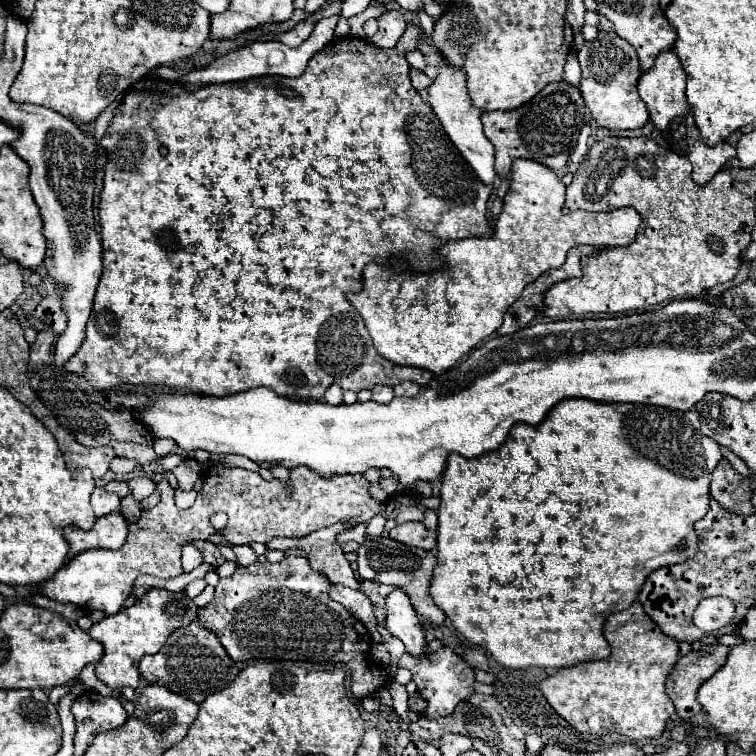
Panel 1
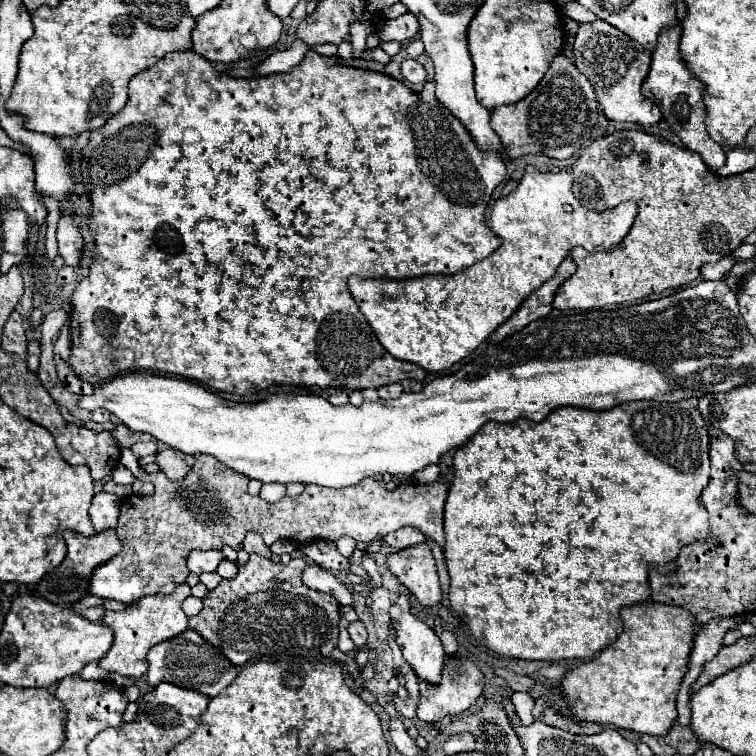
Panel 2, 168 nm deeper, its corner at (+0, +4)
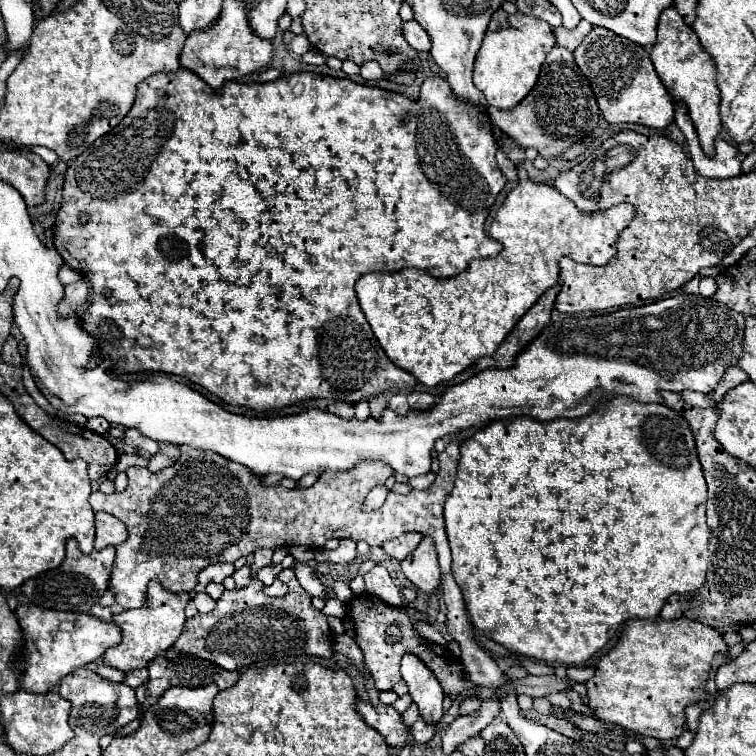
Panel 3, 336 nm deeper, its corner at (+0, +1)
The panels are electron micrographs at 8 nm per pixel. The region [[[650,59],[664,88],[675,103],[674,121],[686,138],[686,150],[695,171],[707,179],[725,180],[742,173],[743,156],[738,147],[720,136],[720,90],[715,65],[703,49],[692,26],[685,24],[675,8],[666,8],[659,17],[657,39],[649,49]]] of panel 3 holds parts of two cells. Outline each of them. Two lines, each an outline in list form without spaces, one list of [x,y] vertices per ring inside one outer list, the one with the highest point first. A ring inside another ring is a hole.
[[[666,8],[659,17],[657,39],[649,49],[650,59],[664,88],[674,103],[680,103],[691,119],[696,137],[707,157],[715,157],[715,141],[722,130],[720,122],[720,90],[715,65],[703,49],[692,26],[685,24],[675,8]]]
[[[675,103],[674,121],[685,135],[687,153],[693,162],[695,171],[700,176],[712,180],[725,180],[740,176],[743,156],[738,151],[738,147],[729,144],[720,136],[715,141],[715,157],[707,157],[700,147],[691,119],[688,119],[687,111],[680,103]]]

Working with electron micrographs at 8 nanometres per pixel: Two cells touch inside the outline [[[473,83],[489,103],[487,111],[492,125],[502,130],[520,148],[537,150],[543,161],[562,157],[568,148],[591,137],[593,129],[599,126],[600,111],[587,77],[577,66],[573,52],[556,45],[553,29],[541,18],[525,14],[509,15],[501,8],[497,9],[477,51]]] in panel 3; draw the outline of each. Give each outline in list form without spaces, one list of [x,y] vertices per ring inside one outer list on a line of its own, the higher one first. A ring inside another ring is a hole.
[[[501,8],[494,12],[475,58],[473,83],[483,92],[489,107],[510,110],[535,87],[545,57],[556,45],[549,23],[525,14],[509,15]]]
[[[555,45],[545,57],[535,87],[522,102],[510,110],[488,107],[492,125],[497,126],[520,148],[534,148],[543,161],[562,157],[568,148],[591,137],[593,129],[599,126],[600,111],[587,77],[574,59],[570,50]]]

